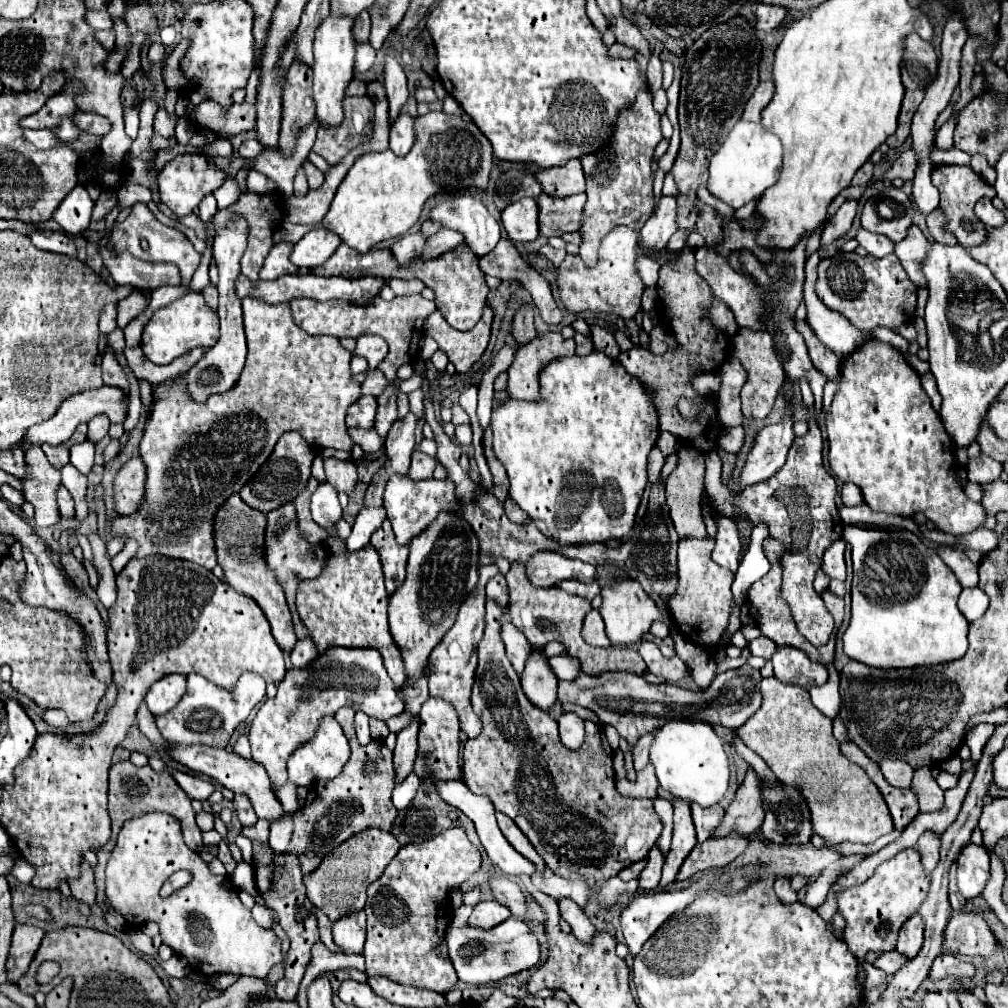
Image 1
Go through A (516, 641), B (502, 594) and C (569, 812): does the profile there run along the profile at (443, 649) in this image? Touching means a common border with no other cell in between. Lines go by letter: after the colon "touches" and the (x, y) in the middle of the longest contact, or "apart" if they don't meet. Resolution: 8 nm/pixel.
A: apart
B: touches (486, 584)
C: touches (474, 673)

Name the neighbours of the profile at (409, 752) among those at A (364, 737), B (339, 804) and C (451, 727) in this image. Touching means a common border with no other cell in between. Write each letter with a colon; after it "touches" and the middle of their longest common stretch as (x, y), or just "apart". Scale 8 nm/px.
A: apart
B: touches (393, 768)
C: touches (417, 744)

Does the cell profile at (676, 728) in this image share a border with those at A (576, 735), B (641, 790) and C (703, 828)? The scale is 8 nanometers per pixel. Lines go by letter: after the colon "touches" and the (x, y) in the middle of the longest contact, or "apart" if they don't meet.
A: apart
B: touches (655, 774)
C: touches (705, 807)

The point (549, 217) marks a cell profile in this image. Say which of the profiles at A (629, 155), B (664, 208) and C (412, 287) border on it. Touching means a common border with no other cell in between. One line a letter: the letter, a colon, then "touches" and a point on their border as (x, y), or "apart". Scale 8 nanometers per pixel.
A: touches (582, 211)
B: apart
C: apart

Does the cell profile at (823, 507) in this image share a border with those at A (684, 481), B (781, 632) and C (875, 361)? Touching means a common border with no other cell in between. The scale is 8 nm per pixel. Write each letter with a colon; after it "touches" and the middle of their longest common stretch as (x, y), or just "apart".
A: touches (704, 472)
B: touches (785, 601)
C: touches (834, 475)

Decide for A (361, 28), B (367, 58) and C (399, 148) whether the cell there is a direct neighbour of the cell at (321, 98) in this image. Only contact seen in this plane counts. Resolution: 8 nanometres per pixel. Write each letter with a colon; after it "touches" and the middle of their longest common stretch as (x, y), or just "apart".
A: touches (352, 29)
B: touches (354, 56)
C: apart

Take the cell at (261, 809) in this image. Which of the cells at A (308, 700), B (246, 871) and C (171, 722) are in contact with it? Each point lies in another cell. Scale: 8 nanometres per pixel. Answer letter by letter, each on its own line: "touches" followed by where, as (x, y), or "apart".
A: touches (265, 771)
B: apart
C: touches (200, 744)

